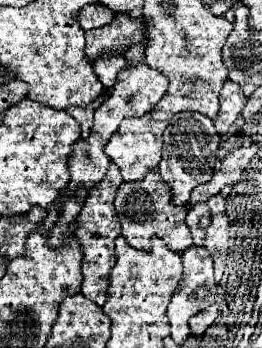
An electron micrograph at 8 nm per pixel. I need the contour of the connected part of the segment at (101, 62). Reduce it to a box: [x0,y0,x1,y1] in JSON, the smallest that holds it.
[93,55,129,89]

